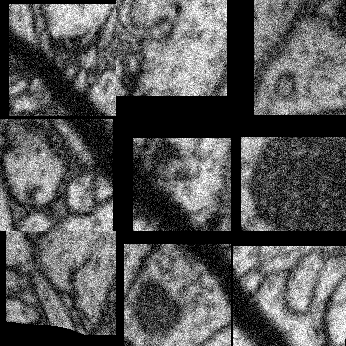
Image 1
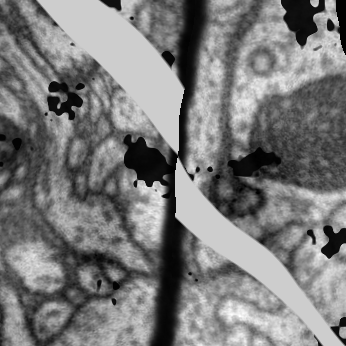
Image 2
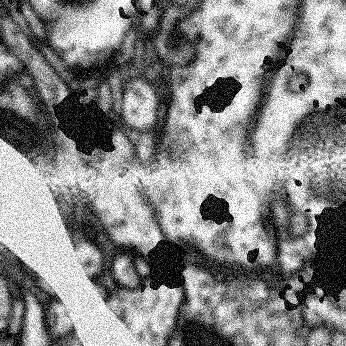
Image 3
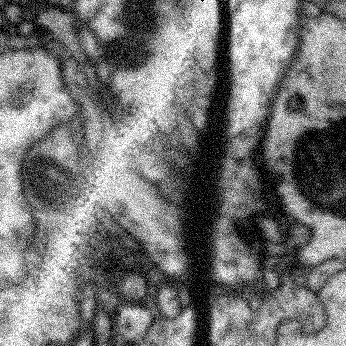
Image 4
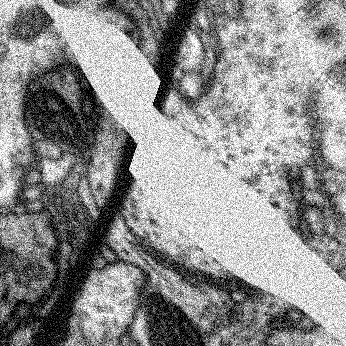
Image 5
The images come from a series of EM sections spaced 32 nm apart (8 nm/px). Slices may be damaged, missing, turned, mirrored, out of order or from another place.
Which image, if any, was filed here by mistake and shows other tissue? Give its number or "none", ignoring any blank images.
none

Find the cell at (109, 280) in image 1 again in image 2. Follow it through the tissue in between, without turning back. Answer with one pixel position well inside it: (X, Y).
(122, 329)

